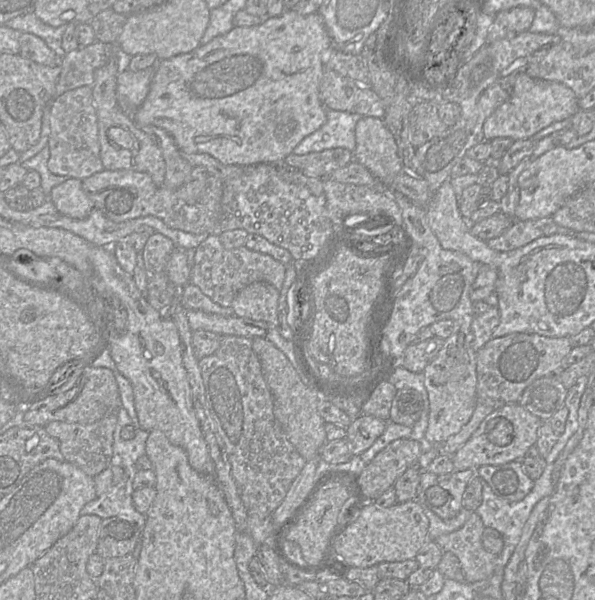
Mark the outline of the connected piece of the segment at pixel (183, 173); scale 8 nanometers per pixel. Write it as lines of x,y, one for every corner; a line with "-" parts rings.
153,125
143,129
155,140
162,151
166,164
163,186
173,190
193,180
191,175
193,166
181,156
173,137
164,129

